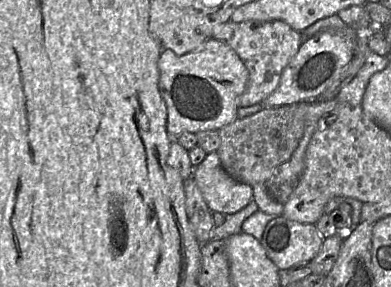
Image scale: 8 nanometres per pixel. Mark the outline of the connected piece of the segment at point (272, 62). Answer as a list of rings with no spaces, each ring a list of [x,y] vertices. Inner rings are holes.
[[[227,21],[217,25],[212,37],[228,44],[239,56],[249,72],[245,91],[238,97],[238,108],[262,103],[278,86],[283,70],[298,52],[303,39],[301,33],[286,22],[244,21],[235,23]]]

